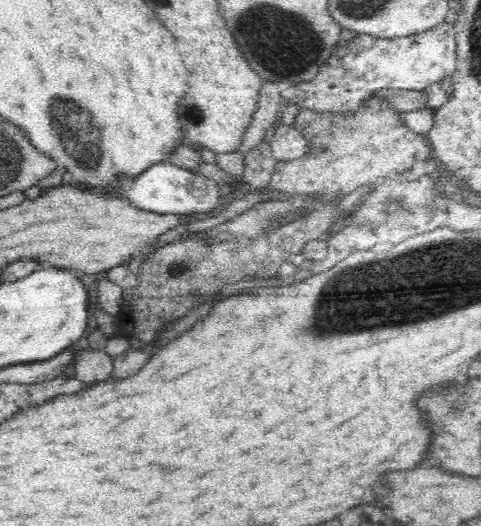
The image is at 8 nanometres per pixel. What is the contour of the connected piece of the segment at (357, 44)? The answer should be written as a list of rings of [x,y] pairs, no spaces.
[[[446,21],[436,24],[434,28],[400,38],[380,38],[360,33],[352,40],[343,43],[343,48],[336,49],[332,56],[322,64],[320,72],[308,82],[298,82],[281,92],[286,104],[297,104],[300,109],[316,112],[356,112],[364,106],[368,98],[373,97],[378,90],[421,90],[424,91],[430,84],[441,83],[449,79],[456,70],[457,42],[455,41],[455,25]]]

